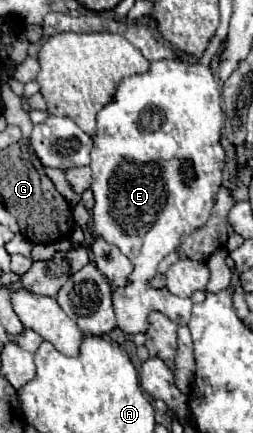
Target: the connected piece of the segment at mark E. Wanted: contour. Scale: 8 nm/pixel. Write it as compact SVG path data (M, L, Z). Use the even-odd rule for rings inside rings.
M204 54L200 62L182 60L158 60L150 62L150 70L122 78L112 102L98 112L98 132L94 136L92 162L94 172L94 236L102 236L106 242L116 244L134 264L130 284L114 290L116 326L126 334L138 334L148 330L146 316L154 310L166 314L180 326L190 322L192 300L170 294L166 288L152 290L148 280L156 276L160 260L180 246L184 234L204 226L212 206L216 202L218 188L222 186L224 148L220 146L220 130L224 124L224 112L220 108L220 90L210 70L210 54Z

